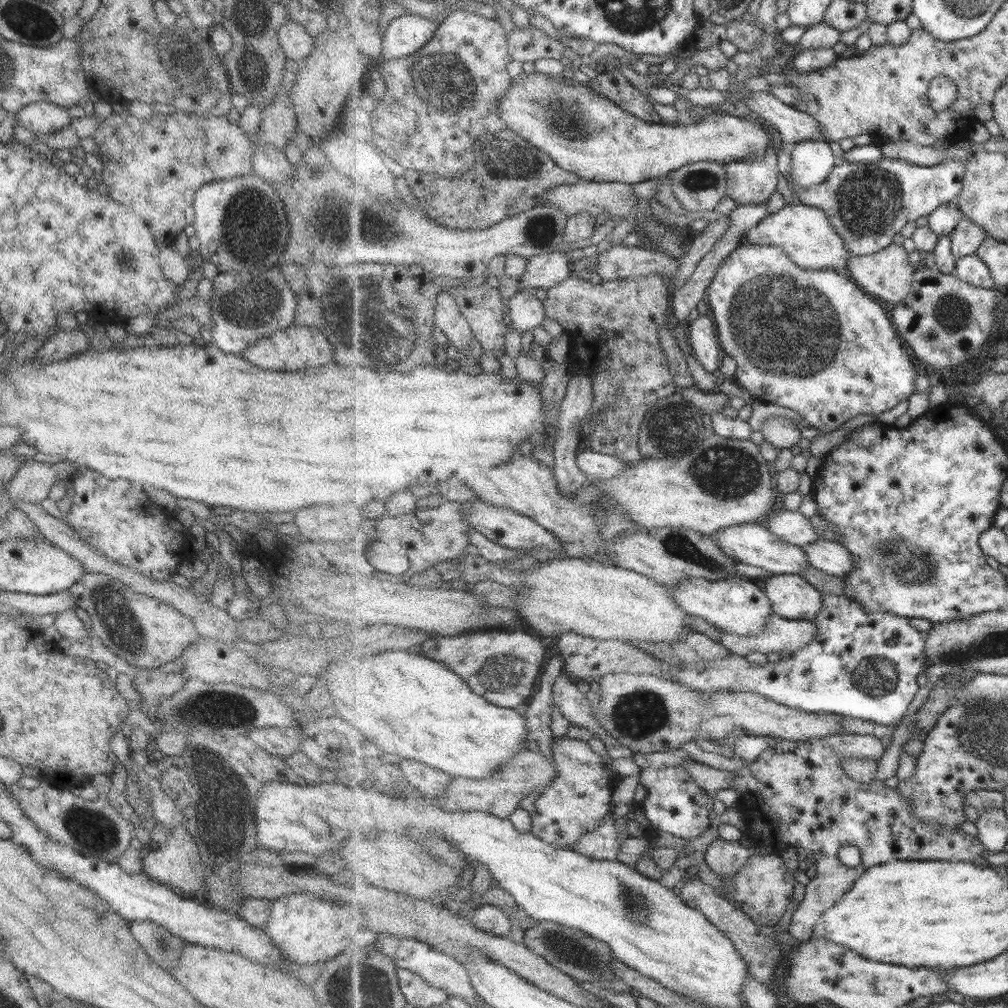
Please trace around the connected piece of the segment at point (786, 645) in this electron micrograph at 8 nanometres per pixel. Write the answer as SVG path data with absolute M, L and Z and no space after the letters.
M779 615L767 619L762 633L740 635L733 631L721 631L717 640L731 653L745 656L751 651L766 654L778 654L786 650L791 654L807 646L817 634L817 627L812 621L791 620Z

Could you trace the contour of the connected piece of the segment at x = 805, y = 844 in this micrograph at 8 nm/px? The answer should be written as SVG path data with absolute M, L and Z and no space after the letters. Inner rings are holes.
M837 733L825 738L806 741L785 741L773 748L766 748L755 761L745 763L734 771L732 790L738 795L737 808L743 813L750 833L750 848L744 856L719 856L719 850L707 850L707 862L719 876L734 876L745 868L754 856L785 854L785 850L811 850L815 859L816 873L804 887L803 899L798 902L790 917L786 931L800 942L812 939L820 918L849 892L867 870L895 859L904 861L936 861L957 859L978 865L989 865L983 852L986 846L978 836L967 835L961 829L944 829L941 825L927 824L914 815L911 802L903 798L897 788L885 786L883 780L856 782L842 769L843 759L875 759L886 754L885 746L876 736L863 734ZM844 846L861 848L863 862L861 866L847 868L841 864L838 852Z

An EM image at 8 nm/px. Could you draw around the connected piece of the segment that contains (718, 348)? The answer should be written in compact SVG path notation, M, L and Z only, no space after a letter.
M701 315L689 323L690 345L695 356L711 374L719 374L721 368L722 344L713 320L709 316Z

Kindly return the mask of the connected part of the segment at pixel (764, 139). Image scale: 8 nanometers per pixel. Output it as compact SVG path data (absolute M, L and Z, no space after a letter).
M533 73L514 78L513 86L498 100L501 119L512 132L527 139L554 158L565 170L577 173L586 181L599 183L624 183L637 185L653 179L669 176L671 171L699 161L727 164L746 158L758 159L771 144L769 132L753 121L729 114L711 114L701 124L697 121L683 126L674 124L651 124L622 110L610 98L597 94L589 85L581 86L576 80L563 80L558 76Z

